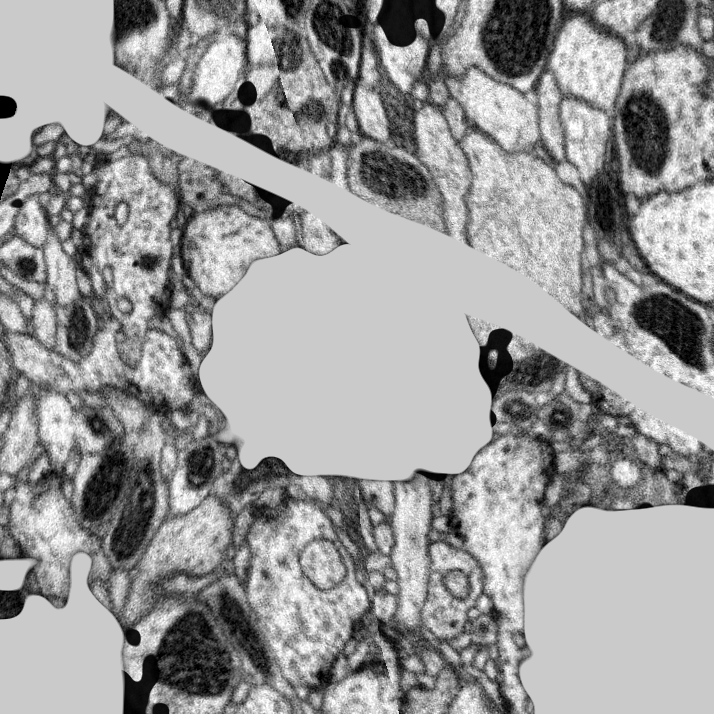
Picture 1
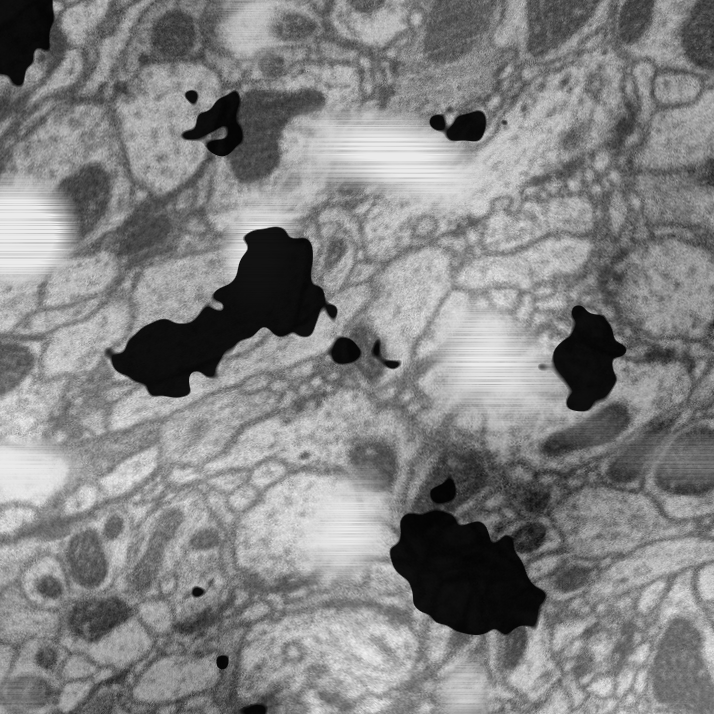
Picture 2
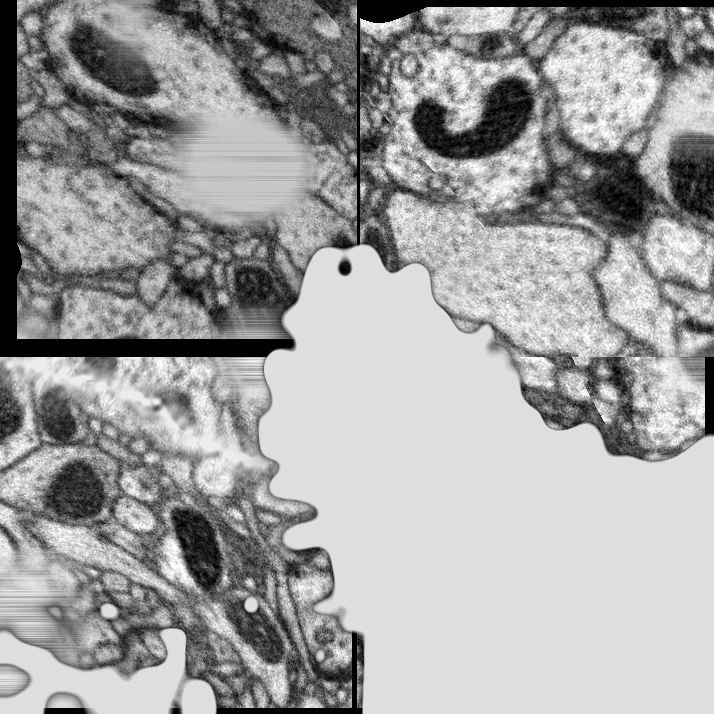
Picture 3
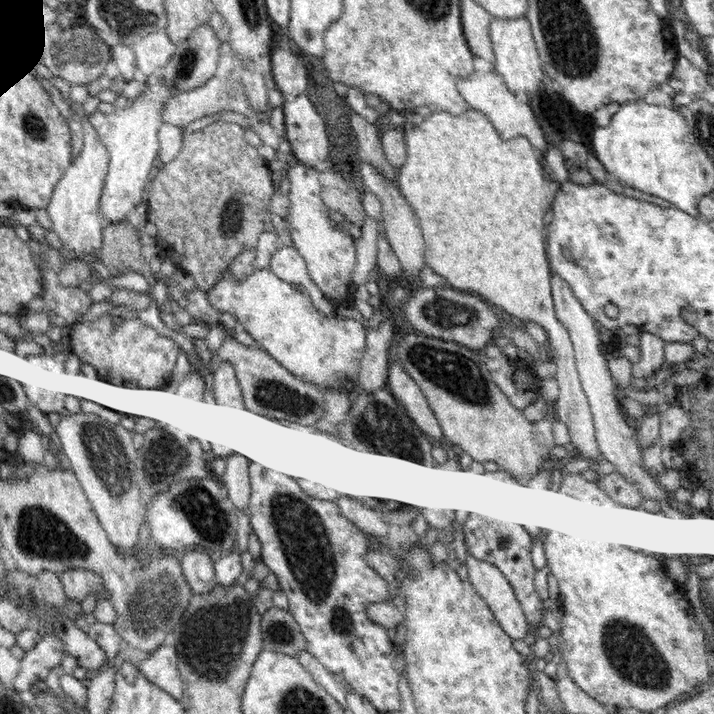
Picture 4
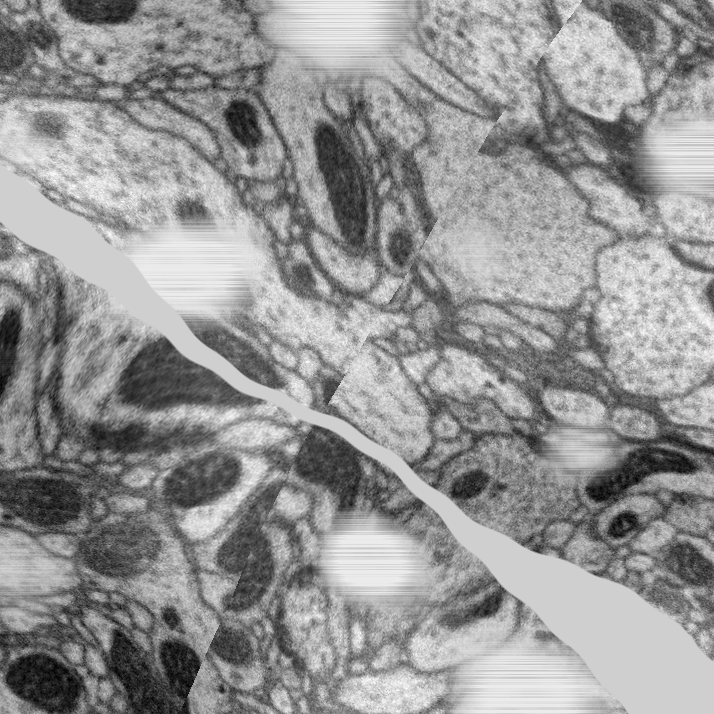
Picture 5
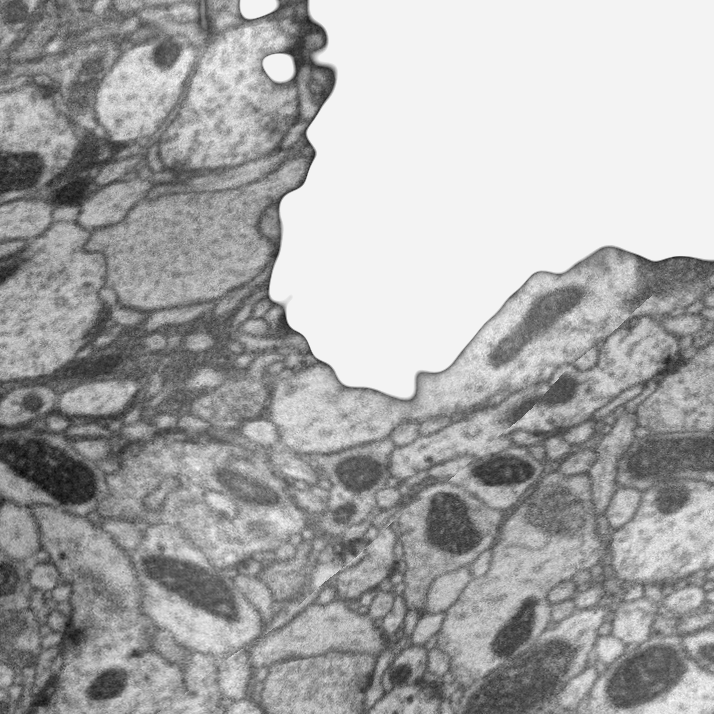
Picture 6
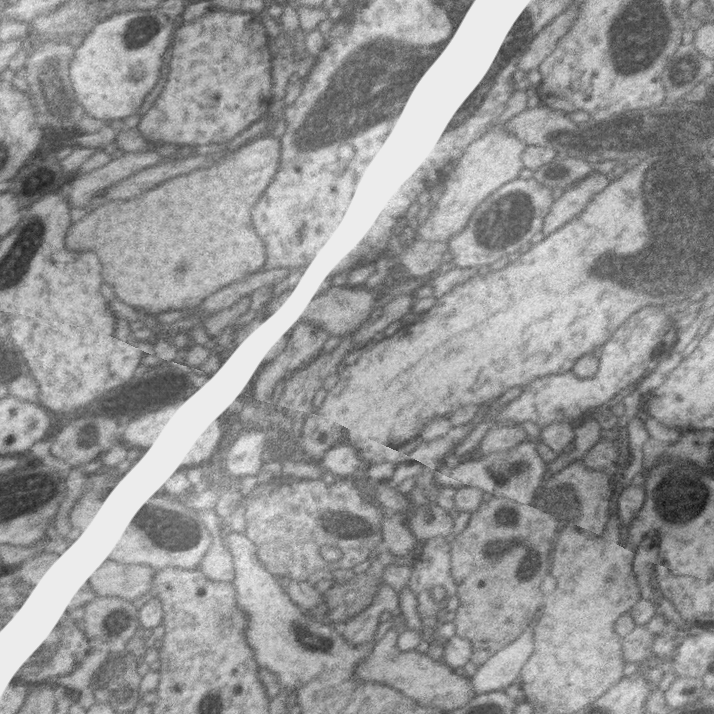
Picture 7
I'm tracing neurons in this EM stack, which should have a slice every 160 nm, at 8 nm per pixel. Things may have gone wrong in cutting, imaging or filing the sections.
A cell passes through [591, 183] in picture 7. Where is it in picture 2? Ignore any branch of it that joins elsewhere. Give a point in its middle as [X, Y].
[566, 256]

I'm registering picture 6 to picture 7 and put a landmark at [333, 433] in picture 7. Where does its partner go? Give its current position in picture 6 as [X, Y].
[257, 405]

